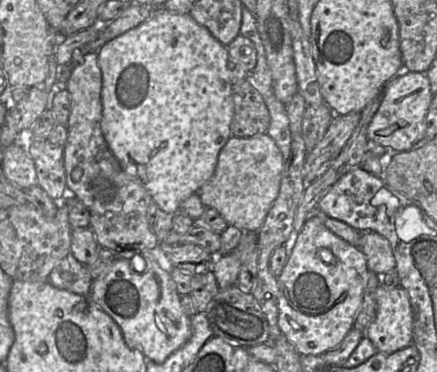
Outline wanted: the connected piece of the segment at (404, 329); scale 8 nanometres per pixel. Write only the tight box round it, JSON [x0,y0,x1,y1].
[365,287,414,354]

